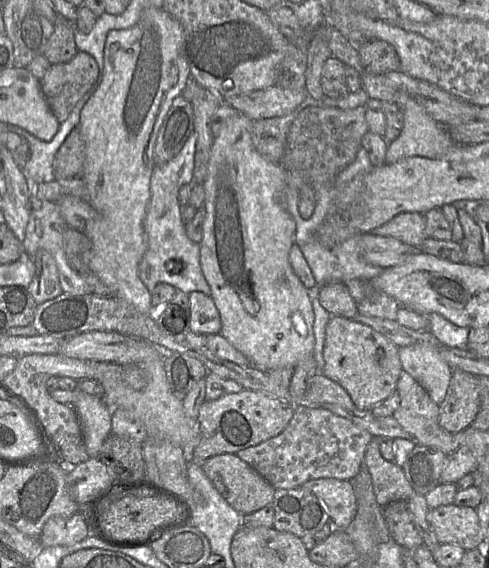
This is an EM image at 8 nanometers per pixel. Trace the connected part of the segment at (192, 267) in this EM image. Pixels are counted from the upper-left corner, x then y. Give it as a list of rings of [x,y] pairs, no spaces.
[[[194,131],[173,159],[162,165],[155,164],[152,172],[151,197],[143,221],[147,250],[138,267],[140,280],[150,294],[158,284],[167,283],[188,295],[192,292],[201,292],[211,296],[211,288],[200,266],[200,245],[191,241],[186,234],[178,200],[180,189],[194,181],[197,141],[197,132]]]

